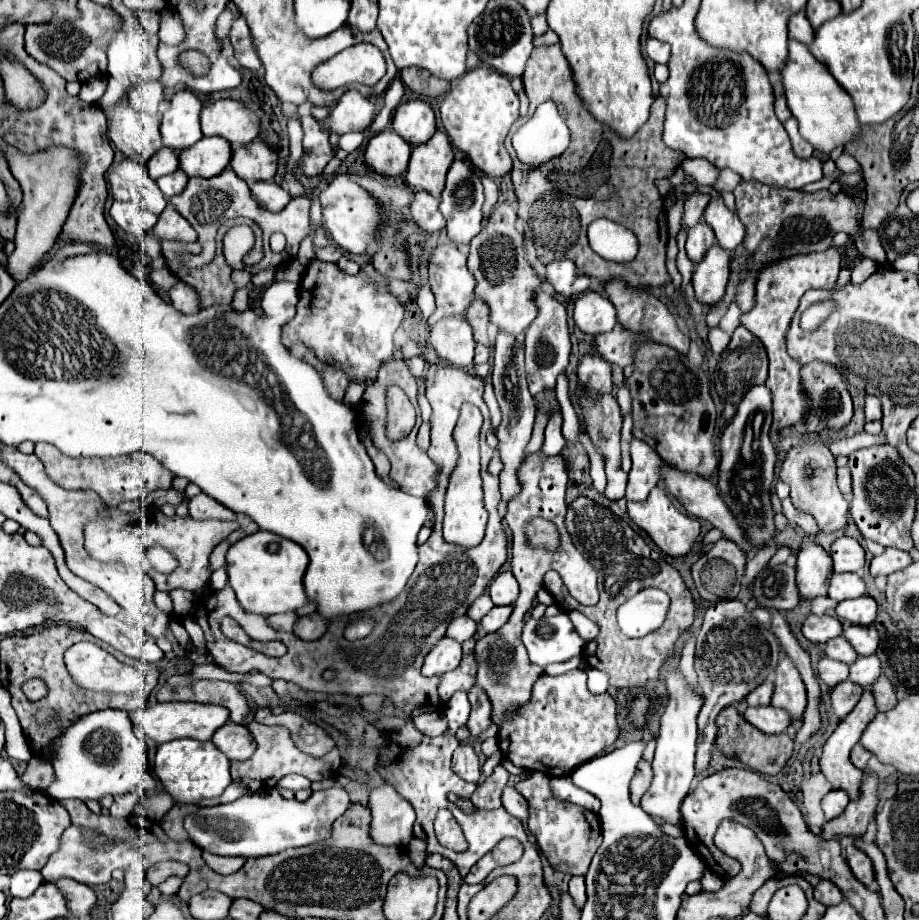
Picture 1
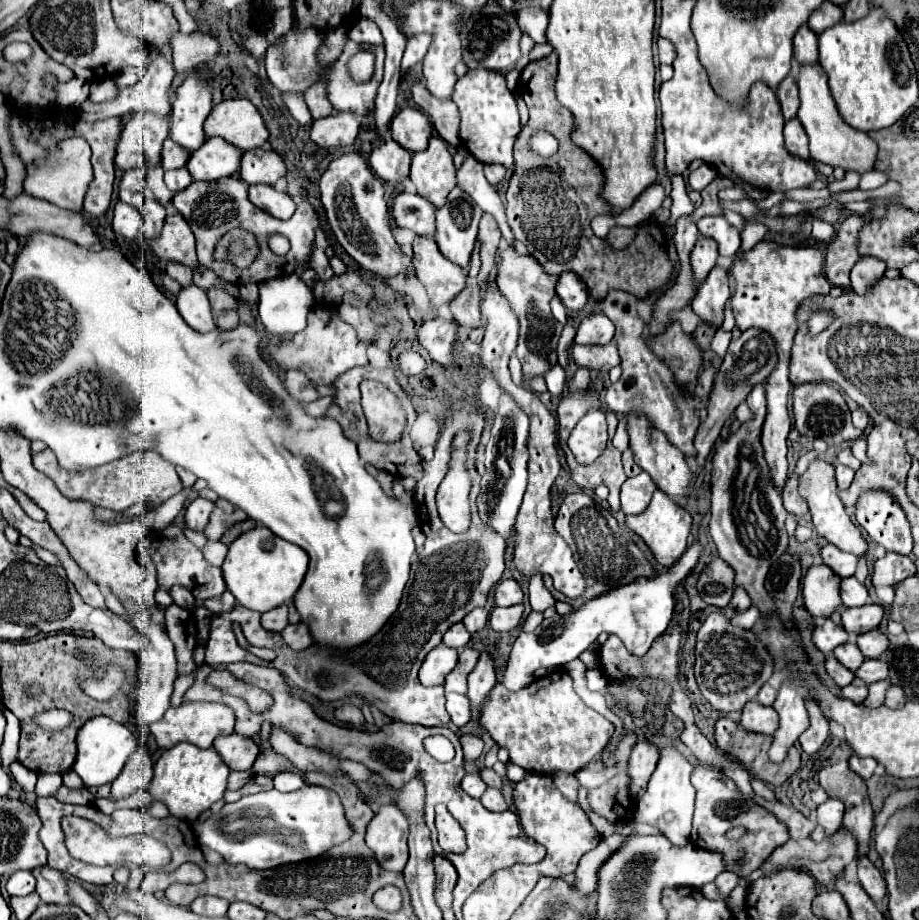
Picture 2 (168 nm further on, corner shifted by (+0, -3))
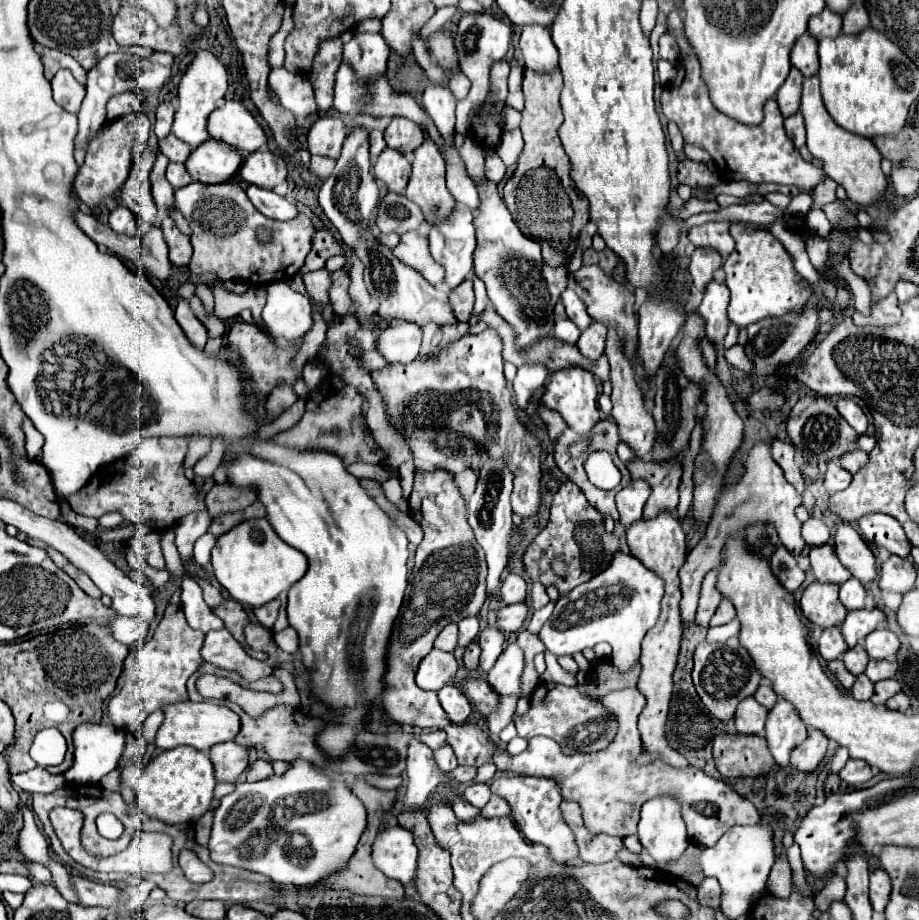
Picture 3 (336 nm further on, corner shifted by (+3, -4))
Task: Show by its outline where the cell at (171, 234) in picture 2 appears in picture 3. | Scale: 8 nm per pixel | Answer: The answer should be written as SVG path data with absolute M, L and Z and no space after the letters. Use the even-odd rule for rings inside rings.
M164 216L162 224L162 234L164 234L164 240L168 244L168 250L170 250L170 262L174 266L188 266L190 262L190 256L192 256L192 244L188 240L188 236L184 236L176 224L172 222L170 216Z

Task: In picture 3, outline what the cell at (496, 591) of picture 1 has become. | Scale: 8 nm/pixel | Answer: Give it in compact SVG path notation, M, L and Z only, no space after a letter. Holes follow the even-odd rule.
M510 572L502 582L502 602L516 604L526 600L526 580L514 572Z

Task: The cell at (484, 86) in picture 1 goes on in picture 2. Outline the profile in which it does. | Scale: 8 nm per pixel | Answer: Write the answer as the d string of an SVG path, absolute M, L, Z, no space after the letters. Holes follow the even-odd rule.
M471 69L463 77L459 77L453 91L453 101L461 113L459 137L461 143L469 149L469 153L481 163L497 163L503 165L505 169L511 169L513 141L521 131L521 123L517 103L513 93L507 89L505 75L497 71Z

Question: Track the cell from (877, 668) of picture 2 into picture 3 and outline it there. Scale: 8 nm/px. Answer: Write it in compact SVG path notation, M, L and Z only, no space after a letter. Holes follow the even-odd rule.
M870 660L864 674L866 674L872 682L880 682L880 680L886 680L886 678L894 678L896 670L898 670L898 664L896 664L896 662Z

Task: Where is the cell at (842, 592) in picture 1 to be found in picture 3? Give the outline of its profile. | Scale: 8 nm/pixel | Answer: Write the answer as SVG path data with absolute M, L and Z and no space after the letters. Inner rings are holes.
M850 578L840 586L840 602L846 606L846 610L864 608L864 598L866 598L866 590L856 578Z

